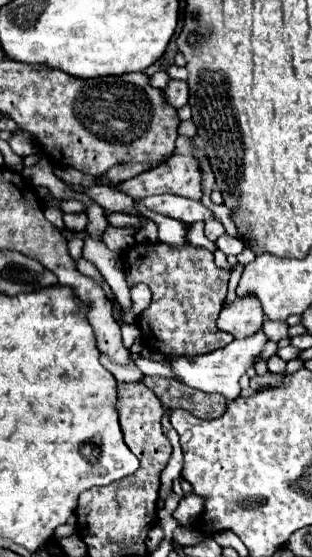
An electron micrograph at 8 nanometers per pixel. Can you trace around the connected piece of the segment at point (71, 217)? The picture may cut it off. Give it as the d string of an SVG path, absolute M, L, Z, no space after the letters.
M86 212L65 213L64 224L66 224L66 228L78 232L78 230L84 230L84 228L86 228L88 216L86 216Z

